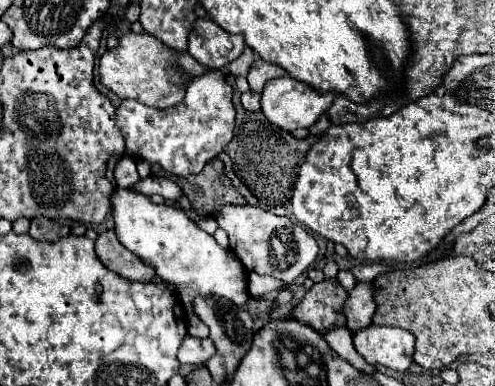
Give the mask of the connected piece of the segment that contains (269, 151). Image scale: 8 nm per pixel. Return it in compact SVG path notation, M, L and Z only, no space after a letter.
M234 87L234 107L236 107L236 129L234 139L224 147L224 167L232 185L246 197L250 205L262 209L274 209L286 205L292 197L292 189L298 177L298 167L316 139L294 139L288 131L272 125L264 113L246 111L240 103L240 91Z

